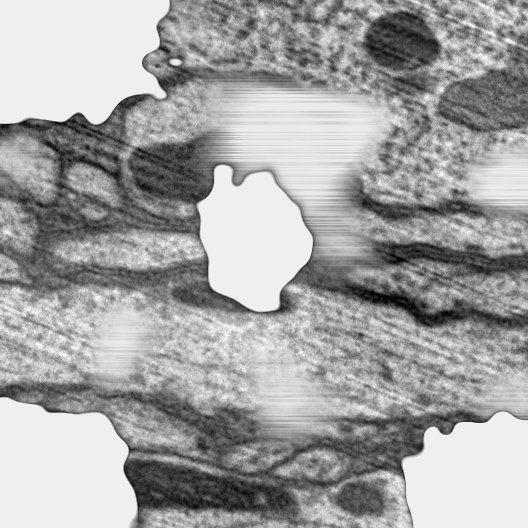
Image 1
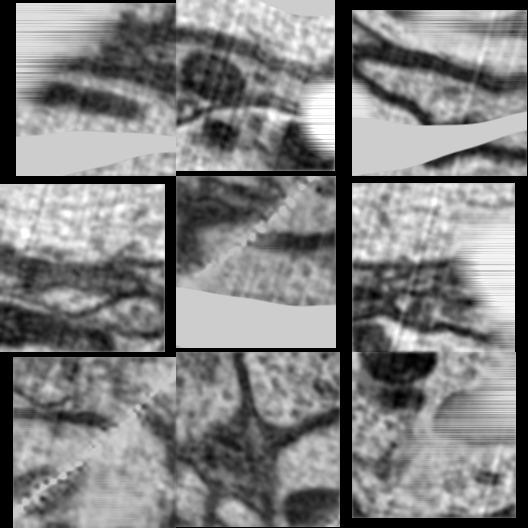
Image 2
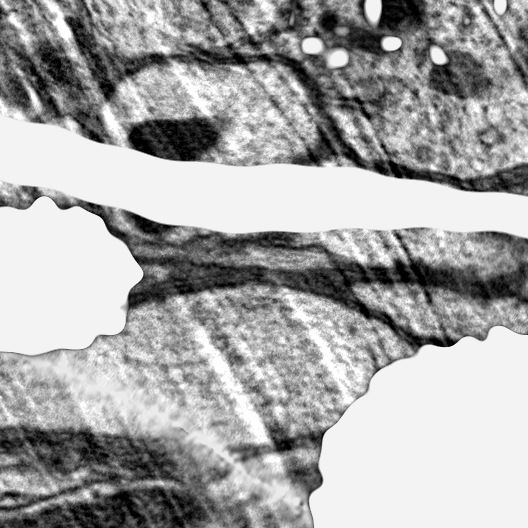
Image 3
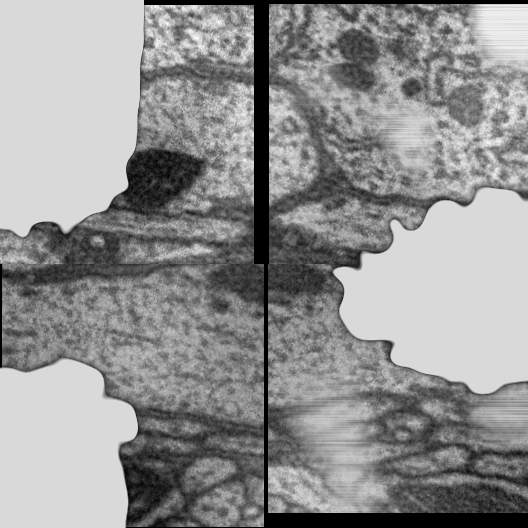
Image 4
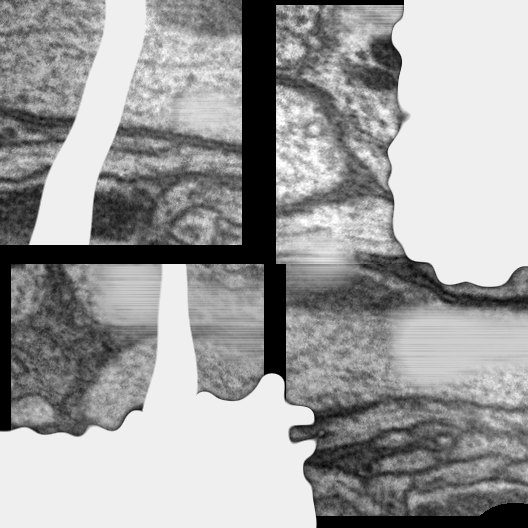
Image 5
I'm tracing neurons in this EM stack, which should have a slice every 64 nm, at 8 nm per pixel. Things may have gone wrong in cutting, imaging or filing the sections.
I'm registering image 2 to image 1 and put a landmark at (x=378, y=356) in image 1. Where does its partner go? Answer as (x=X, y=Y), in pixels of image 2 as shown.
(x=374, y=202)

